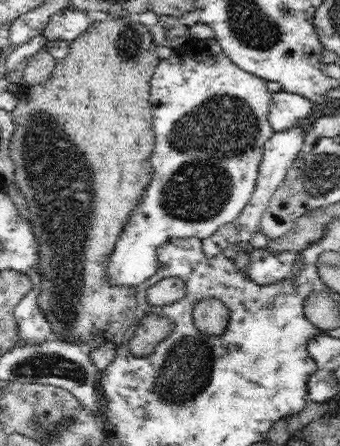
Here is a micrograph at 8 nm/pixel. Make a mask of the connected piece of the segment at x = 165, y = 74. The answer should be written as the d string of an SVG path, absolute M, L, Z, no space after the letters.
M195 37L188 39L182 46L171 49L171 54L166 59L160 59L157 68L152 75L151 91L149 101L151 111L153 112L153 129L155 132L155 147L152 150L150 163L154 169L154 174L150 184L144 190L144 197L139 202L139 206L134 210L131 220L125 225L123 232L112 250L111 260L108 262L107 280L112 285L135 286L146 282L152 276L155 276L159 268L156 252L159 247L173 239L208 239L215 234L221 227L232 223L240 217L244 208L248 205L252 197L252 192L256 186L258 178L258 168L262 160L264 145L275 133L269 123L269 104L273 94L268 89L266 81L259 76L242 70L237 64L231 61L231 58L223 51L217 39L201 40Z

